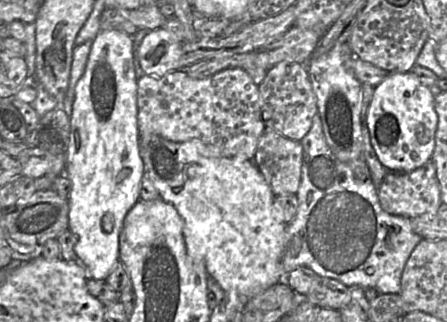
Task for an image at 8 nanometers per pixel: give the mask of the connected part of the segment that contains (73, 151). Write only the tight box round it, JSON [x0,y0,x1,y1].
[64,30,144,281]

